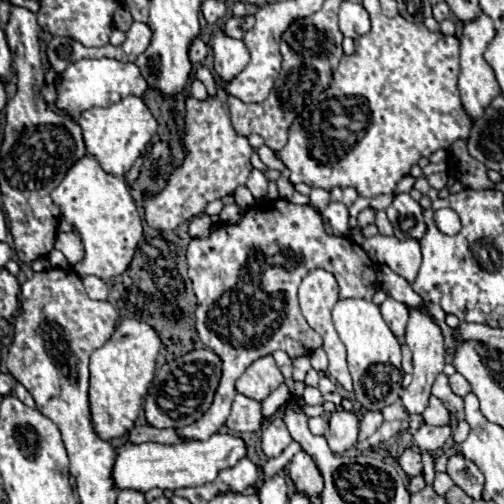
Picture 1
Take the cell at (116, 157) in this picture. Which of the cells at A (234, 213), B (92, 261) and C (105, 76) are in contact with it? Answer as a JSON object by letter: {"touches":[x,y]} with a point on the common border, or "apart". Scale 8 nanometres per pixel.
{"A":"apart","B":{"touches":[104,169]},"C":{"touches":[109,105]}}

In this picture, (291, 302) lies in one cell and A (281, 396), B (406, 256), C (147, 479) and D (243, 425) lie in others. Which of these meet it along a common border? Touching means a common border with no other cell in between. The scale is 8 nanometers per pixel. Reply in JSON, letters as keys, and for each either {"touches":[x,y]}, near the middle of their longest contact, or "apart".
{"A":"apart","B":{"touches":[363,250]},"C":{"touches":[200,439]},"D":{"touches":[230,409]}}

